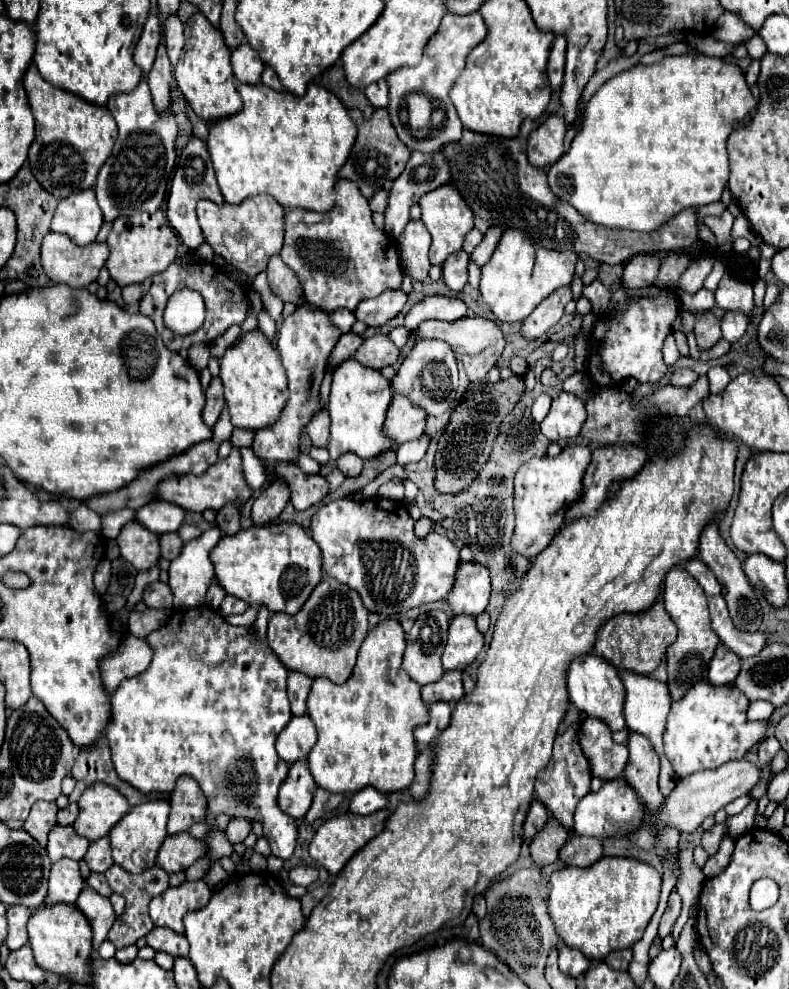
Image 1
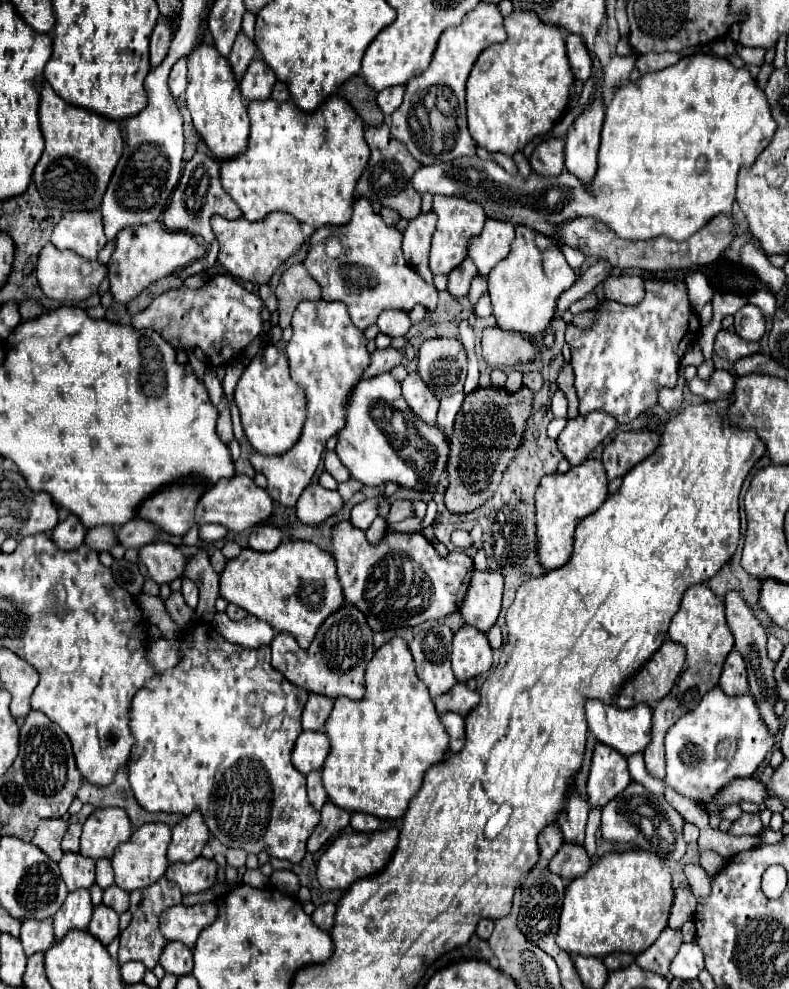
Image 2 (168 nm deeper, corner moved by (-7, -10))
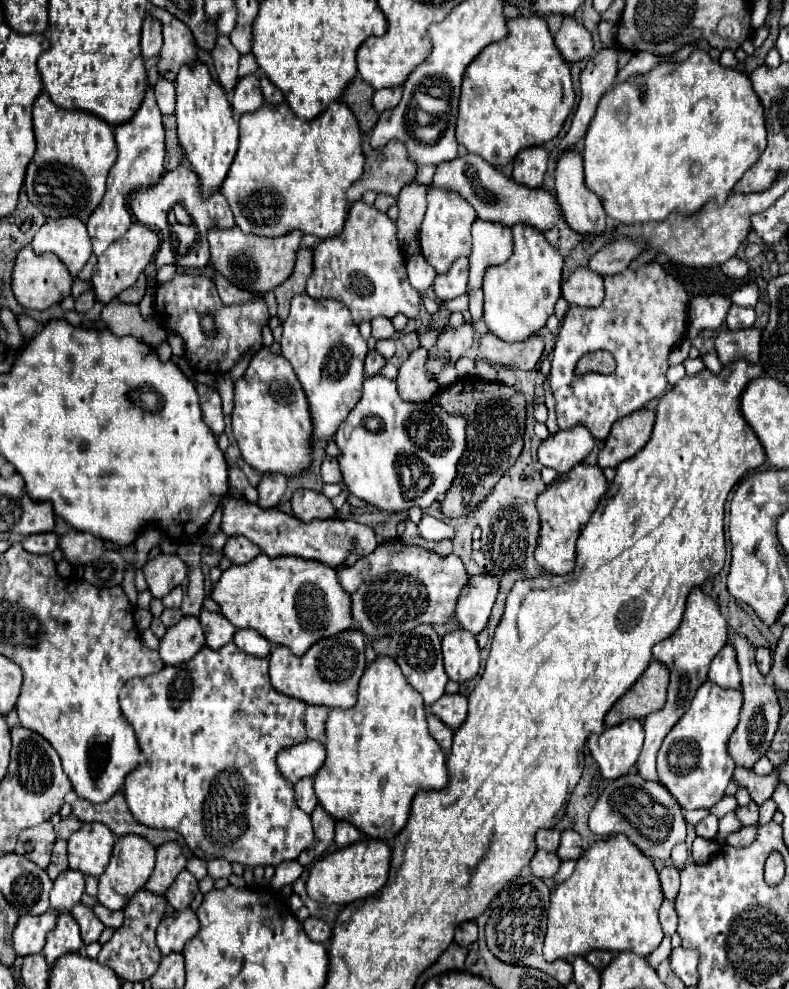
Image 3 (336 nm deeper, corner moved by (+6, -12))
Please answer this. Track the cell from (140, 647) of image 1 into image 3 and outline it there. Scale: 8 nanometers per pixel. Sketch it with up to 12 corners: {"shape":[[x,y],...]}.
{"shape":[[184,616],[160,642],[164,664],[182,664],[204,646],[196,616]]}

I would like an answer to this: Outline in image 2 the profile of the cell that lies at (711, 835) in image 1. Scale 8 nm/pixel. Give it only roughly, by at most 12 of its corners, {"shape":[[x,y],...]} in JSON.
{"shape":[[743,814],[727,834],[757,834],[763,828],[759,814]]}

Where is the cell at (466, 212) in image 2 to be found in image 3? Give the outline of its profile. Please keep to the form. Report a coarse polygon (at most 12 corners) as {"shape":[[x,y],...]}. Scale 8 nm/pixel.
{"shape":[[428,190],[420,230],[438,274],[470,256],[474,208],[458,192]]}

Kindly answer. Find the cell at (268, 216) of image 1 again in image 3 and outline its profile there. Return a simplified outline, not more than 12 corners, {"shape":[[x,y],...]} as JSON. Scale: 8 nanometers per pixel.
{"shape":[[212,228],[210,262],[234,286],[264,294],[294,270],[304,234]]}

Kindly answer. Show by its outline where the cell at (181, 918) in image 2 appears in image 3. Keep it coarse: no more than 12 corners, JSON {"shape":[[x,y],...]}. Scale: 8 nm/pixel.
{"shape":[[190,908],[164,918],[156,932],[162,956],[182,952],[196,936],[198,918]]}

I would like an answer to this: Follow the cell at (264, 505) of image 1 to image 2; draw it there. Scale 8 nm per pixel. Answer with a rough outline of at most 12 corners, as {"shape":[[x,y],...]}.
{"shape":[[259,524],[249,536],[249,548],[275,550],[283,540],[281,528]]}

